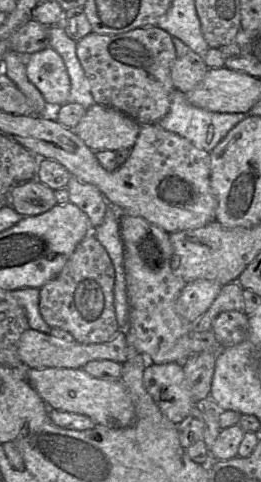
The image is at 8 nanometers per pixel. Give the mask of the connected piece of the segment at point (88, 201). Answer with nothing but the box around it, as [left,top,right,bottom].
[66,175,109,232]

